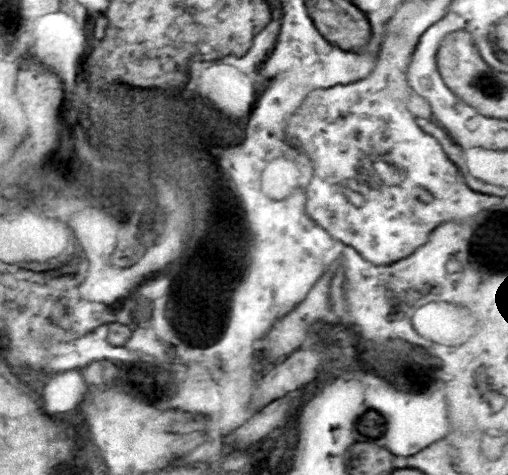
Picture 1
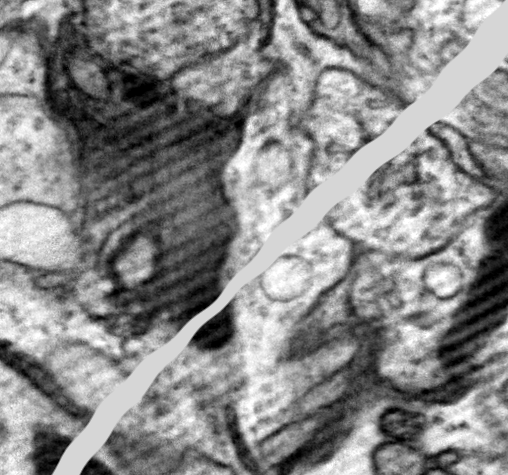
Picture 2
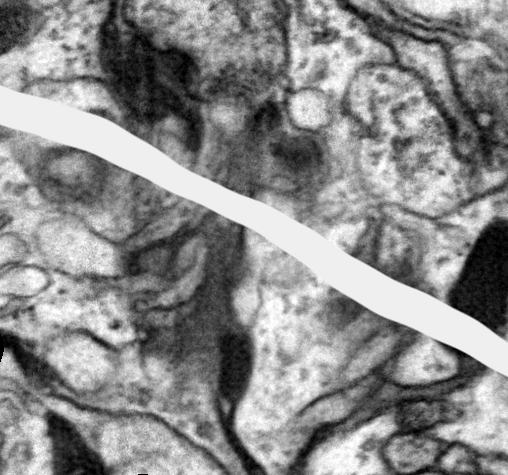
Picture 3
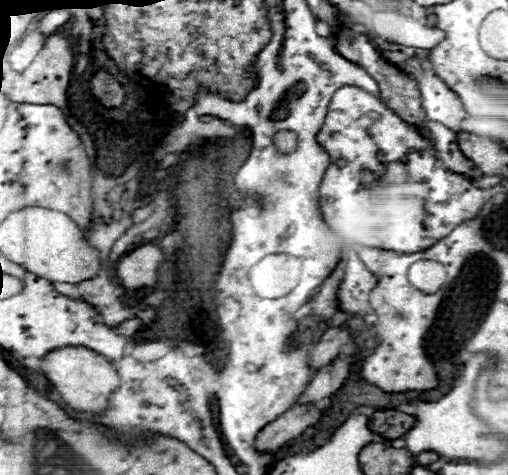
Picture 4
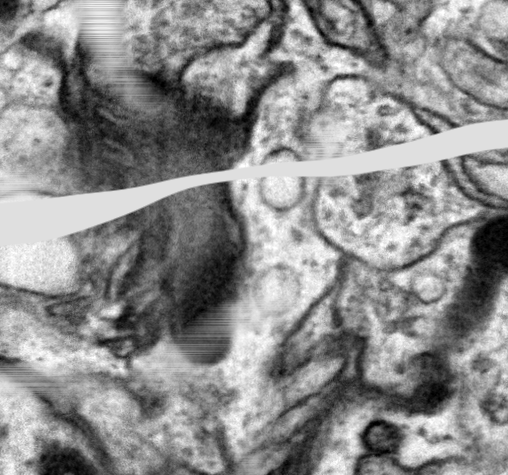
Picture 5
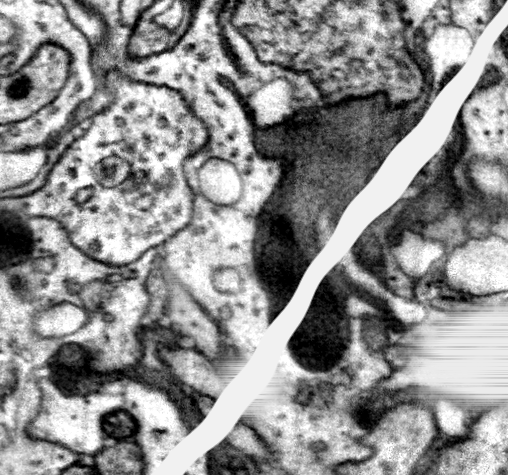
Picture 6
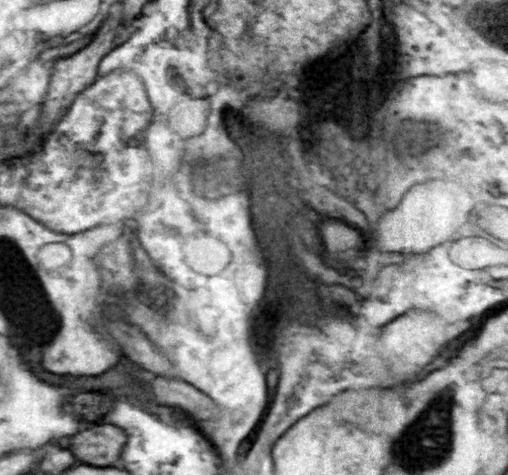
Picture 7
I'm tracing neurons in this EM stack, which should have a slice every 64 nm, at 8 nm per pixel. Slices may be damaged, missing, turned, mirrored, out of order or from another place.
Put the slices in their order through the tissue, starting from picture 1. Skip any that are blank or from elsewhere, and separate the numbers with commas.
1, 6, 5, 2, 4, 7, 3

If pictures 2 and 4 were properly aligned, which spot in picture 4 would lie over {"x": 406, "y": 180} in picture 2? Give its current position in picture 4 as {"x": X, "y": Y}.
{"x": 397, "y": 180}

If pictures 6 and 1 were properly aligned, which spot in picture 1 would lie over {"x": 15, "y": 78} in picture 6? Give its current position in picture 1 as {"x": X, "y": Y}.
{"x": 493, "y": 76}

